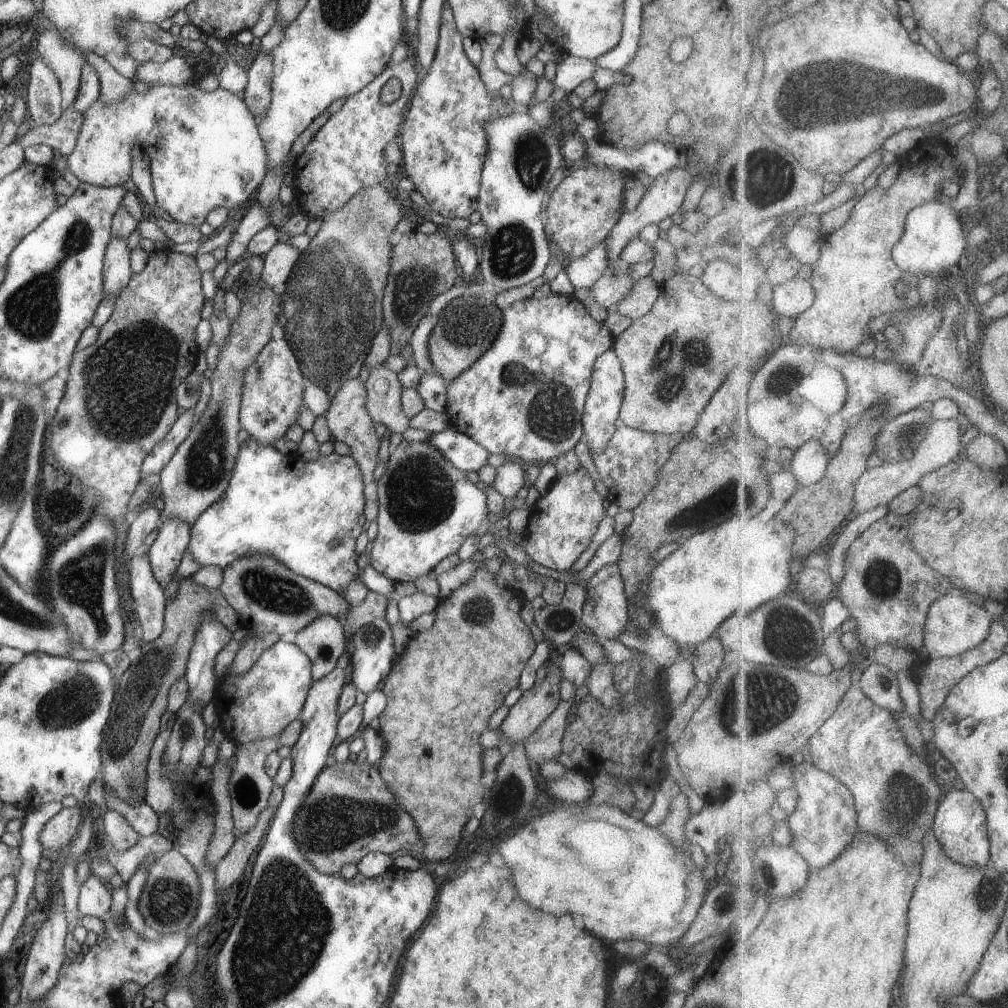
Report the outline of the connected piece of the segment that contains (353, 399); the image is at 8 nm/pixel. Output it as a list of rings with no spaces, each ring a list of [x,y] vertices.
[[[360,378],[349,380],[344,384],[337,395],[331,400],[329,409],[325,412],[326,422],[330,429],[334,441],[342,441],[351,450],[352,458],[357,462],[358,468],[362,471],[364,481],[365,496],[365,518],[372,521],[378,516],[379,496],[377,480],[375,478],[375,468],[379,463],[378,448],[380,448],[381,438],[378,437],[375,426],[367,406],[367,390]]]

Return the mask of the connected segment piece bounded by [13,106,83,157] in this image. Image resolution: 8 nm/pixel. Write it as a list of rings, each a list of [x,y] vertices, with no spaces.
[[[70,106],[63,109],[62,116],[54,124],[35,126],[25,132],[19,132],[13,142],[24,150],[34,144],[46,144],[52,150],[60,150],[62,156],[68,156],[75,148],[83,114]]]

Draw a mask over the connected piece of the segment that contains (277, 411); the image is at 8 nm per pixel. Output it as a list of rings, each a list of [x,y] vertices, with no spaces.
[[[285,337],[270,339],[243,372],[242,382],[240,424],[261,445],[273,445],[278,438],[285,436],[286,430],[296,423],[300,410],[305,408],[303,392],[308,385]]]

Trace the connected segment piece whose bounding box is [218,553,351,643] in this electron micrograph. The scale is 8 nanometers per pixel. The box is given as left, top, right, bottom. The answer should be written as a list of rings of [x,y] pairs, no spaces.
[[[257,553],[235,560],[227,566],[218,589],[238,612],[246,629],[254,634],[276,633],[280,640],[287,643],[294,642],[295,636],[319,616],[330,615],[338,619],[346,615],[351,607],[339,592],[298,576],[275,559]]]

